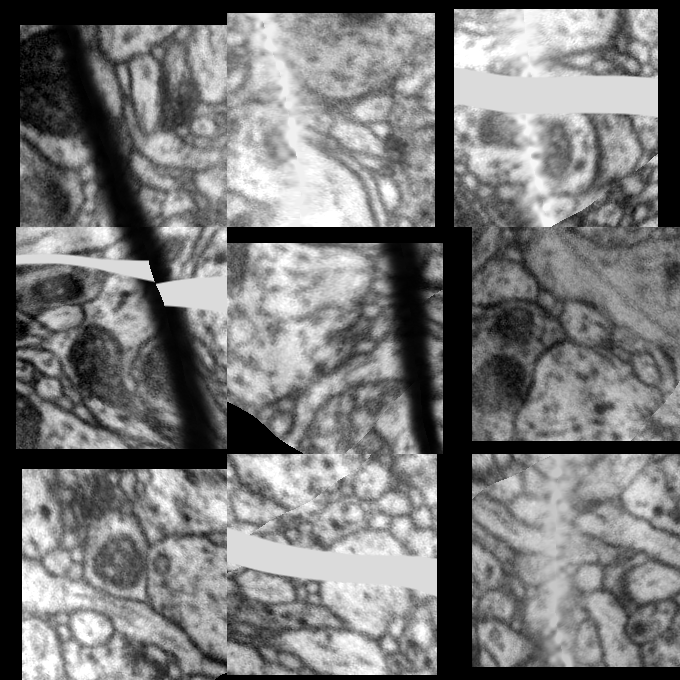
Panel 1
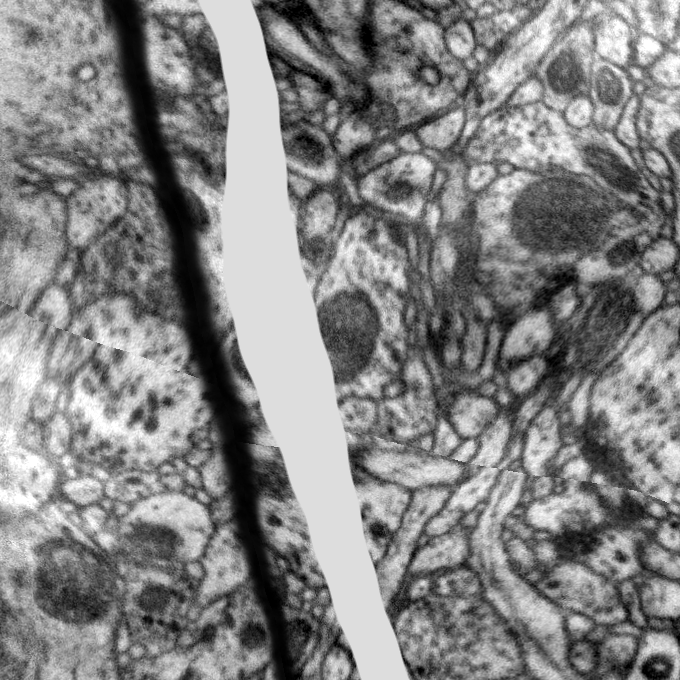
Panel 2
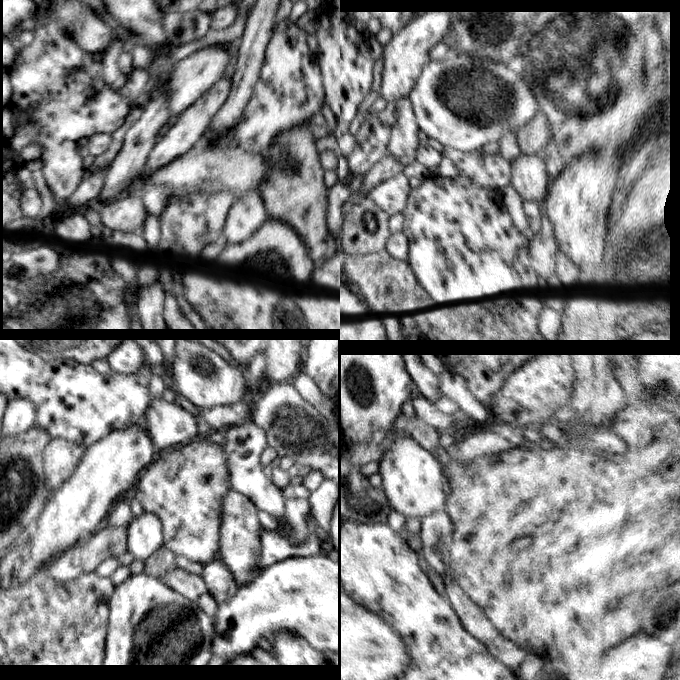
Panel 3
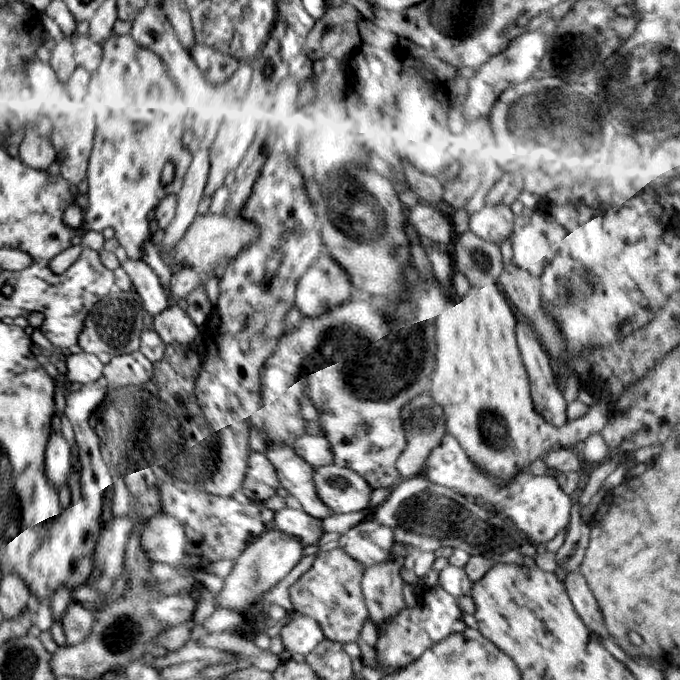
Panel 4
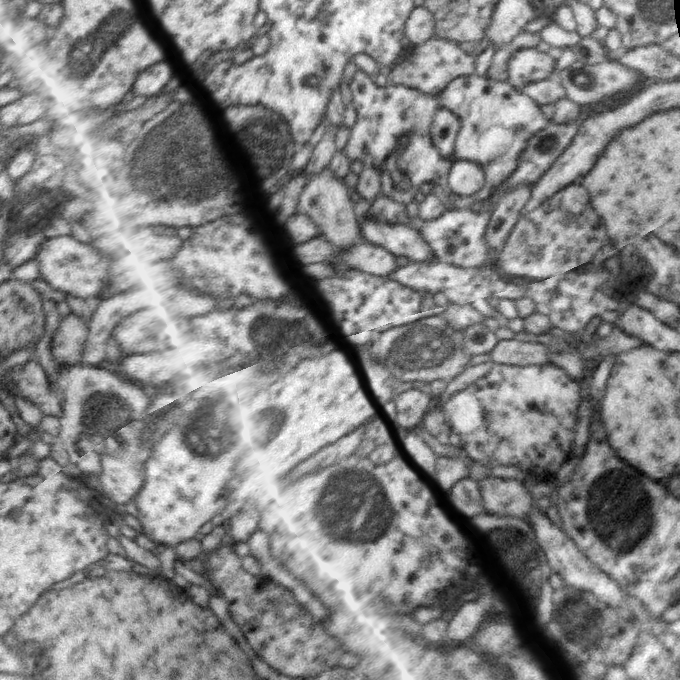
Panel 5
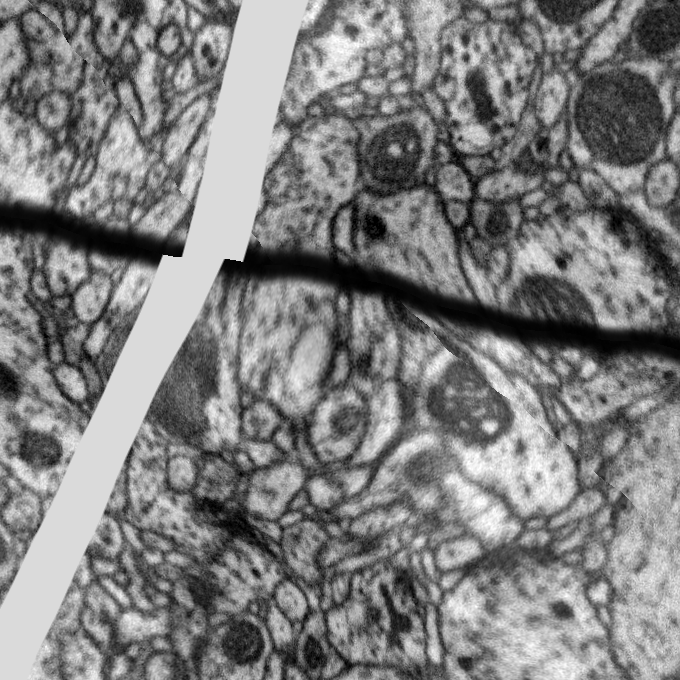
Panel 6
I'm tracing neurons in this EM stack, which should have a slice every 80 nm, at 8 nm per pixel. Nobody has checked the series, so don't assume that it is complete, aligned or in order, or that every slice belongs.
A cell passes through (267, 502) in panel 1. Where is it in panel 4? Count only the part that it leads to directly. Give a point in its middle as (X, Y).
(495, 224)

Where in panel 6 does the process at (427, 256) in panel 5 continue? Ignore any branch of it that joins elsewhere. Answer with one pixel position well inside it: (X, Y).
(179, 139)

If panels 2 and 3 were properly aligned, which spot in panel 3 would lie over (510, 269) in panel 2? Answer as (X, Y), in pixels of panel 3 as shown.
(100, 275)

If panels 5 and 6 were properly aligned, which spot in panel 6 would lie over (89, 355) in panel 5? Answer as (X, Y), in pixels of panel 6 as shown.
(358, 481)

